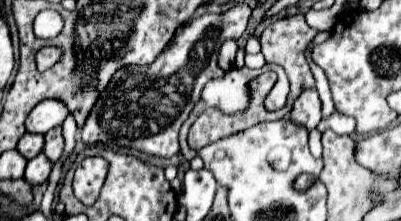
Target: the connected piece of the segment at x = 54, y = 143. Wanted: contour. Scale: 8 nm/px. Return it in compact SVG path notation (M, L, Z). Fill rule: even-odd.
M61 127L51 129L49 133L45 133L45 147L43 147L43 153L45 153L53 163L61 159L63 147L65 147L65 141L63 141L63 131L61 131Z

